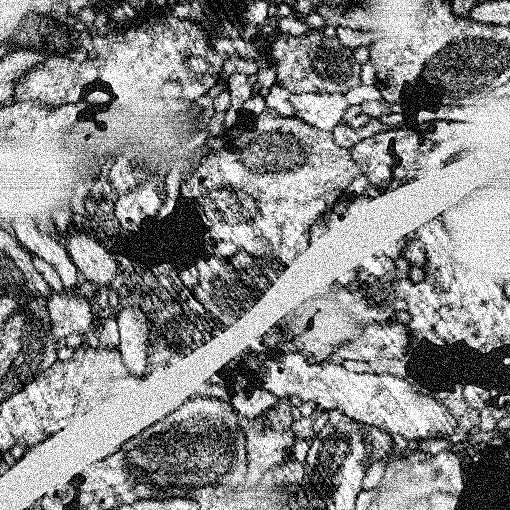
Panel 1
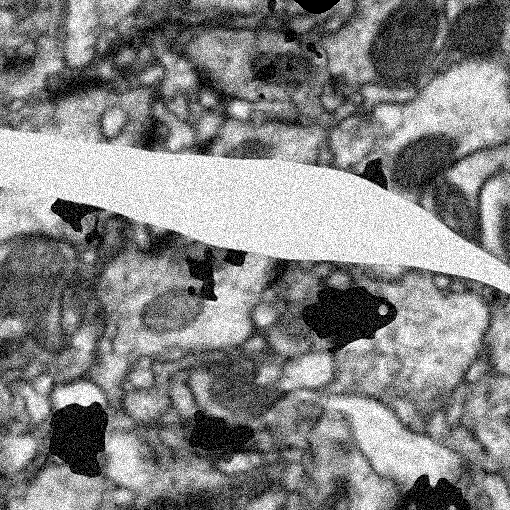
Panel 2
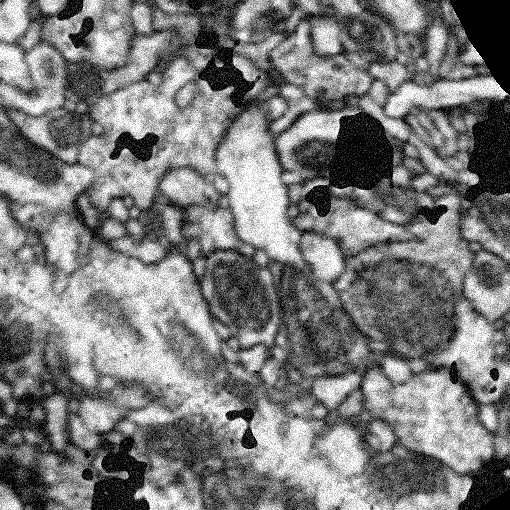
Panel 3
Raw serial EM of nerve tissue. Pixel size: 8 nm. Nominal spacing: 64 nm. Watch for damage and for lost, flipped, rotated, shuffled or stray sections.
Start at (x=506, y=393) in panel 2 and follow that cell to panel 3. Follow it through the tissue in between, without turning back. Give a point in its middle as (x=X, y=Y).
(x=142, y=15)

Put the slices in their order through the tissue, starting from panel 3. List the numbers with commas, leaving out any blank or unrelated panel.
3, 1, 2

